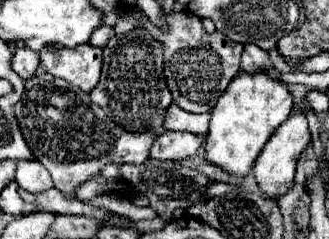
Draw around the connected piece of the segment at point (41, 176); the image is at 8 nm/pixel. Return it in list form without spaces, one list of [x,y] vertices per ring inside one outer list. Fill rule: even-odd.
[[[38,160],[18,162],[18,168],[16,168],[16,182],[18,182],[20,188],[24,188],[26,192],[34,192],[34,194],[52,188],[50,172],[48,172]]]

